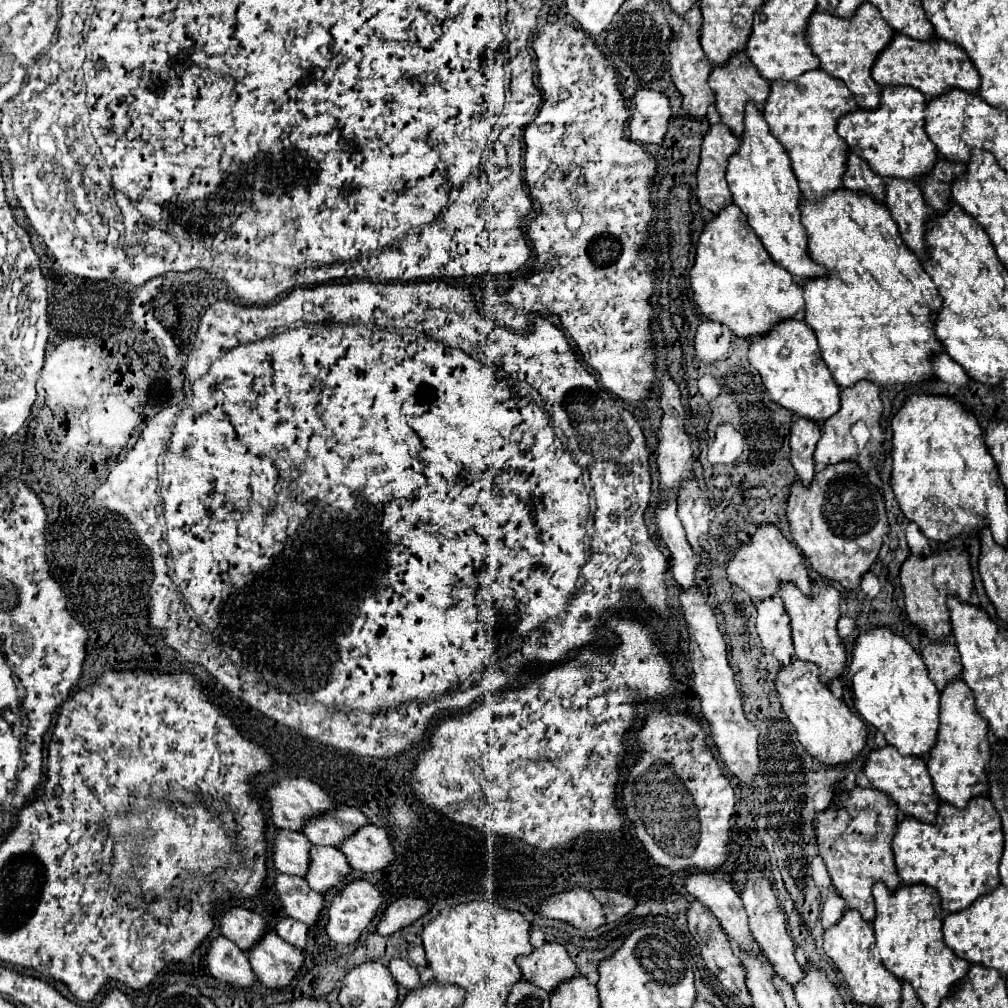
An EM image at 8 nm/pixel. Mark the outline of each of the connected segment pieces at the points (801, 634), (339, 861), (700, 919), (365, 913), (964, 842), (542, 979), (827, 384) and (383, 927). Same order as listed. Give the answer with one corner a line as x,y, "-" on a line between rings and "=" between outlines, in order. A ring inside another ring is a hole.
780,582
778,584
778,596
784,602
786,612
790,614
790,628
792,628
792,640
794,650
800,660
814,662
820,668
820,680
830,682
832,678
842,676
846,666
846,648
836,634
836,622
840,618
840,592
830,586
828,582
814,584
814,592
810,596
804,596
792,582
=
312,846
308,864
308,884
316,892
326,892
338,886
350,872
346,856
332,846
=
690,900
690,908
686,912
686,918
688,918
688,930
694,936
694,940
698,942
700,954
702,954
708,970
720,980
720,984
724,988
734,992
744,1002
744,1006
750,1006
750,994
744,984
744,970
740,968
740,960
734,956
734,950
732,950
732,942
728,940
728,936
724,936
716,916
712,916
712,912
708,912
708,908
704,908
704,904
700,904
698,900
=
348,880
328,906
326,932
330,940
352,944
380,908
380,892
366,880
=
976,796
966,808
940,804
934,824
920,822
916,818
904,818
898,822
896,836
892,838
892,850
898,874
904,884
932,884
940,894
940,906
946,912
958,912
968,908
978,896
994,890
1000,884
998,862
1002,856
1004,834
1000,816
992,802
984,796
=
544,942
540,948
534,948
528,956
518,956
518,966
522,978
552,992
562,980
576,976
576,966
564,944
=
784,320
774,324
764,336
754,336
750,340
748,360
758,370
770,398
776,404
796,412
796,416
824,422
838,412
840,386
830,376
830,370
820,356
816,336
806,322
=
398,898
386,906
382,918
376,926
376,932
382,936
390,936
396,930
416,922
422,914
426,914
428,904
422,898

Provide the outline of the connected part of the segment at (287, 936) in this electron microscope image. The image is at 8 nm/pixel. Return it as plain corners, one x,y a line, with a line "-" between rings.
282,916
282,918
278,918
278,924
276,924
274,930
276,930
276,934
278,934
282,940
294,944
296,948
304,948
304,946
306,946
308,926
306,926
304,922
294,920
294,918
290,918
290,916

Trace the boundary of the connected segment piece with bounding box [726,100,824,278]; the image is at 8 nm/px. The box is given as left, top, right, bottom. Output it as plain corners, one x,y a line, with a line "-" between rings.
748,100
744,116
744,132
740,136
740,146
728,160
726,180
732,192
734,204
746,214
748,224
754,228
764,248
776,264
786,268
798,278
816,278
824,274
824,268
814,264
806,256
806,232
800,224
798,200
800,188
790,166
790,158
784,146
770,134
764,114
758,106

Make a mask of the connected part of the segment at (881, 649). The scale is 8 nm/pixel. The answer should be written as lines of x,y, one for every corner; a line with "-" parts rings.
884,626
860,632
854,640
846,682
850,684
854,708
866,723
884,735
888,744
902,754
928,754
936,742
940,692
908,640

